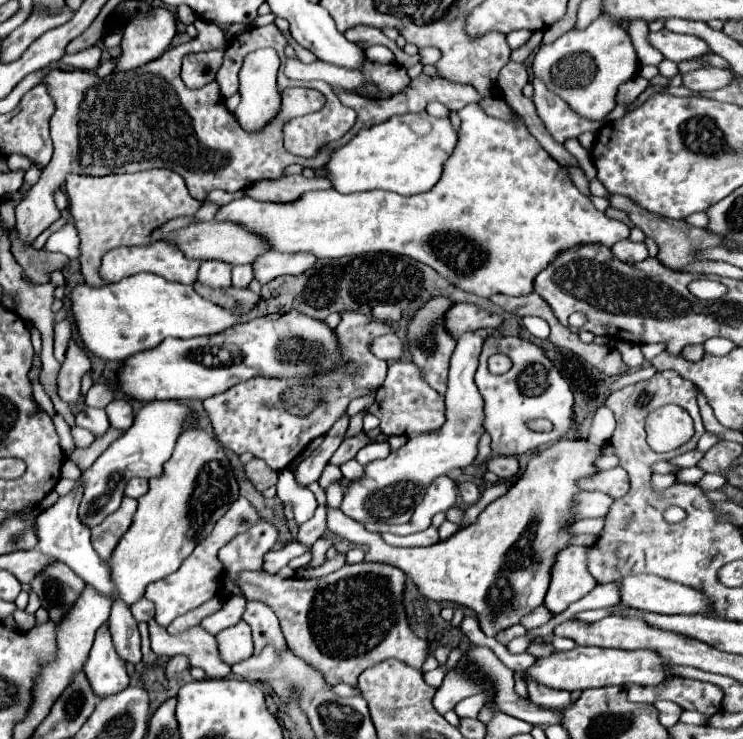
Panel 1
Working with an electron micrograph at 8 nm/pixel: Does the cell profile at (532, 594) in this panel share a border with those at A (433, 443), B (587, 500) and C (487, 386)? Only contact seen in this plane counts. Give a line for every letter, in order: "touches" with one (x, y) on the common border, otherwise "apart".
A: touches (352, 517)
B: touches (576, 506)
C: touches (548, 444)

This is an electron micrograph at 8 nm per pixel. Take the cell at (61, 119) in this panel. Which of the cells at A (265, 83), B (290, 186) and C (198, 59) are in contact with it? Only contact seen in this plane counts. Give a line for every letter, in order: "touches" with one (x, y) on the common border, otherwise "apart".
A: touches (245, 129)
B: touches (262, 179)
C: touches (182, 63)

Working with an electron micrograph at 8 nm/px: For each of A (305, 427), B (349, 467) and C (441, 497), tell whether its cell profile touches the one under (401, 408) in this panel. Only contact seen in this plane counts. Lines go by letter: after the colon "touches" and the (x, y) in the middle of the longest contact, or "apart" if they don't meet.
A: touches (384, 378)
B: apart
C: apart

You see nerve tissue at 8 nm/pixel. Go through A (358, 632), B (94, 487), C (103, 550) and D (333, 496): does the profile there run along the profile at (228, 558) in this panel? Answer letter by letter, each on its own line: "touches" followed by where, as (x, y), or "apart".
A: touches (246, 570)
B: apart
C: apart
D: apart

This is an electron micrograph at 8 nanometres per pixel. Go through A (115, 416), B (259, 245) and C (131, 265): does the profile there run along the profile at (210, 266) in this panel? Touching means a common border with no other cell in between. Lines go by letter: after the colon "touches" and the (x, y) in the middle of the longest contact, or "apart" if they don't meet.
A: apart
B: touches (219, 259)
C: touches (198, 270)

